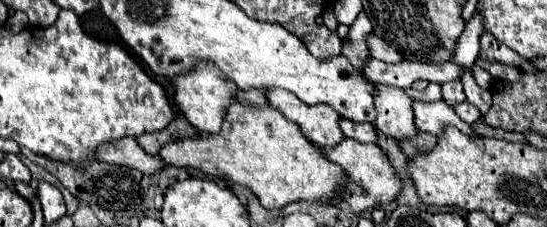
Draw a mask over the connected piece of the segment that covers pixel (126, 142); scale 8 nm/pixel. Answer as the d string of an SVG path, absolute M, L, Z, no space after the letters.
M127 137L127 139L121 139L121 143L113 143L111 147L103 147L101 149L101 155L99 155L99 161L107 161L107 163L113 163L113 165L127 165L127 167L133 167L137 171L143 171L147 175L155 175L155 173L161 173L163 167L165 167L165 161L157 155L149 155L141 149L141 145L135 143L133 137Z

